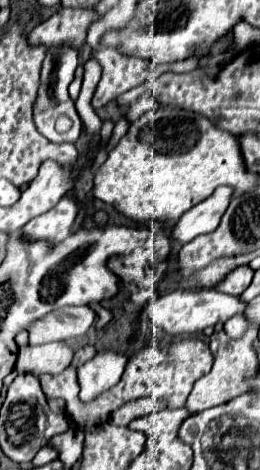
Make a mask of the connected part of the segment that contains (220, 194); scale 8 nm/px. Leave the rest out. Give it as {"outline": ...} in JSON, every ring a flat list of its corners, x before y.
{"outline":[[227,187,215,189,211,197,197,203,179,217,179,221,173,225,171,237,179,243,189,243,197,235,211,233,219,225,221,215,229,205,229,199,231,199,231,189]]}

